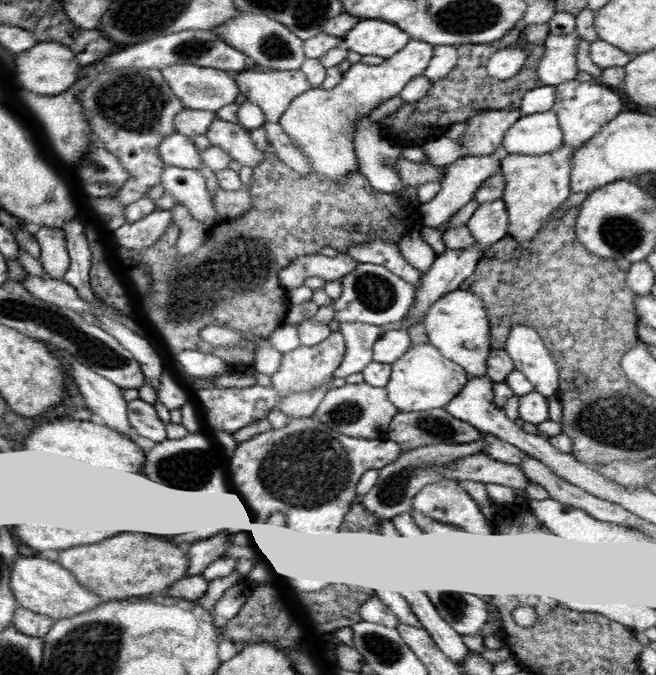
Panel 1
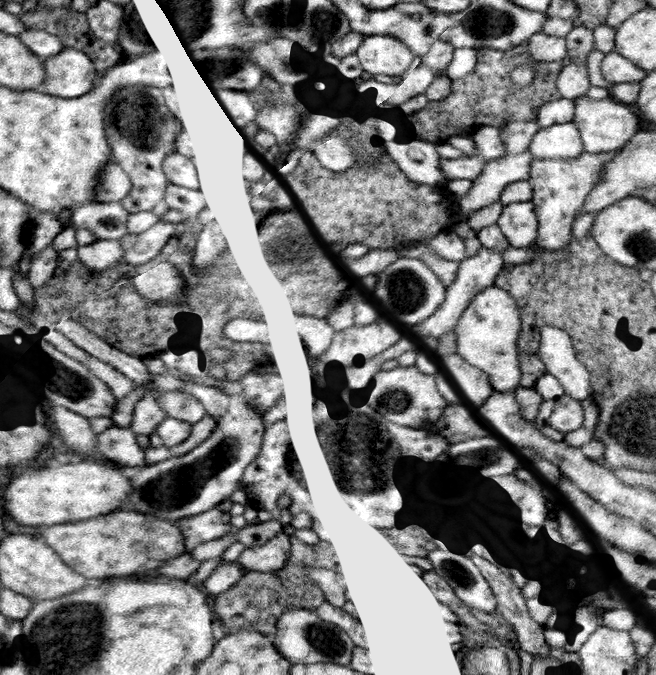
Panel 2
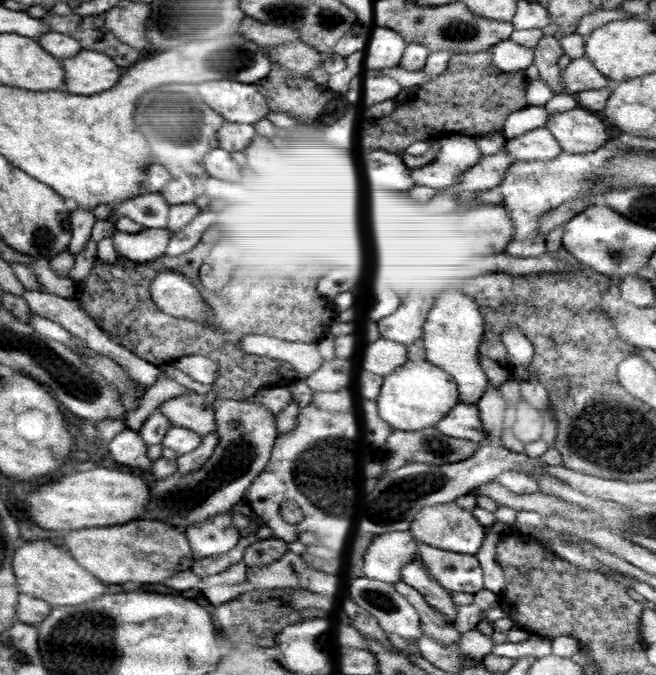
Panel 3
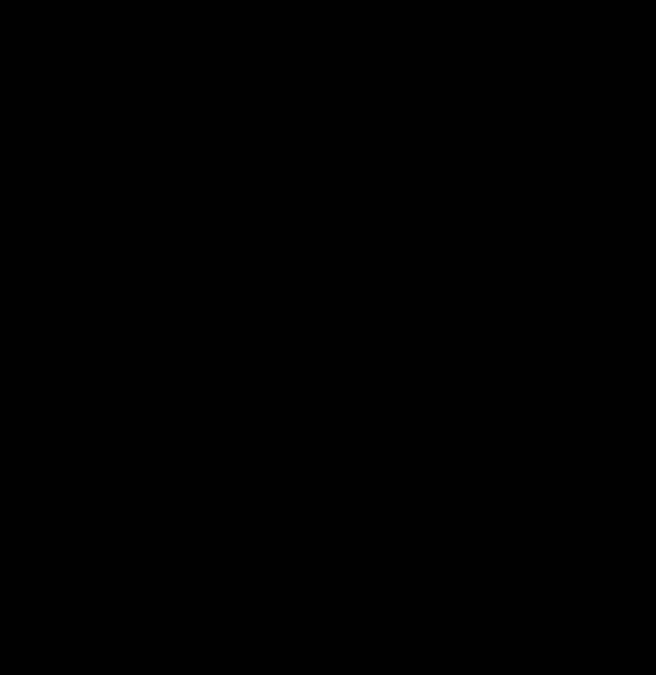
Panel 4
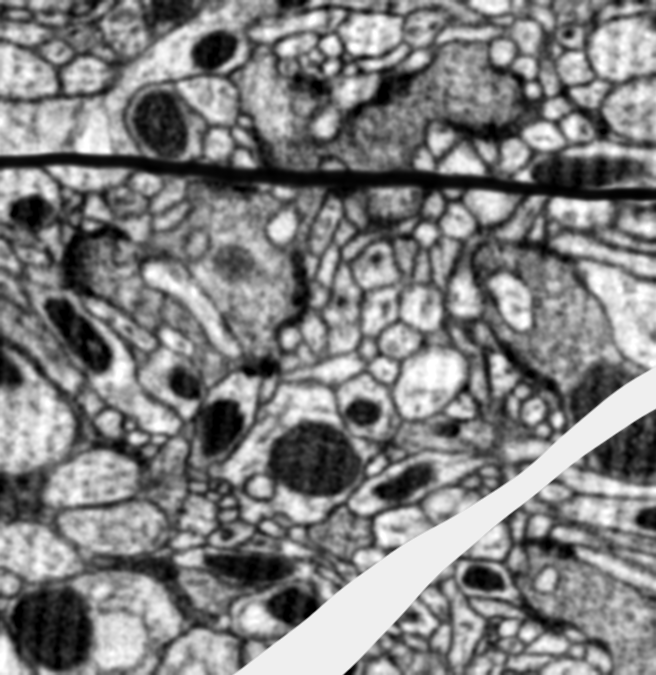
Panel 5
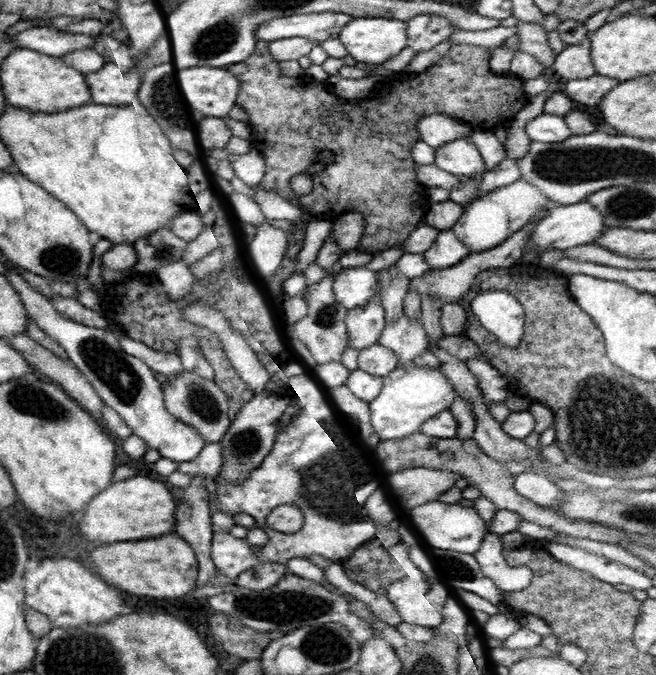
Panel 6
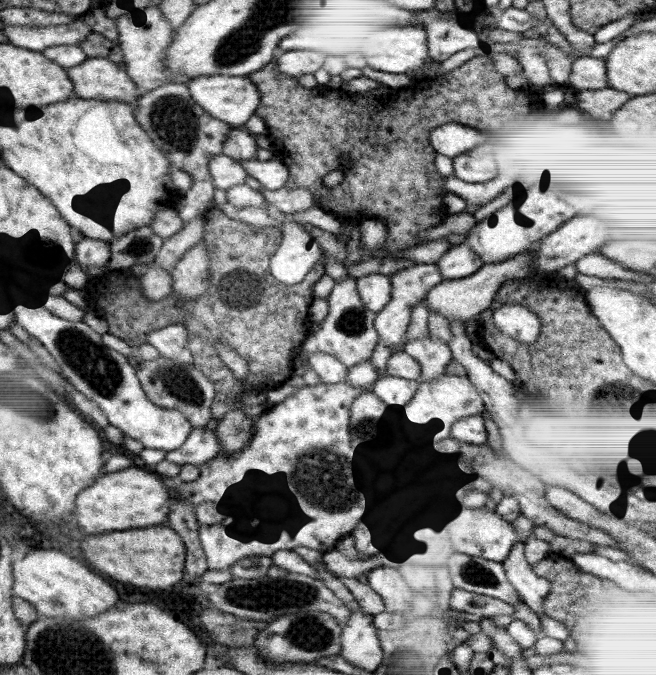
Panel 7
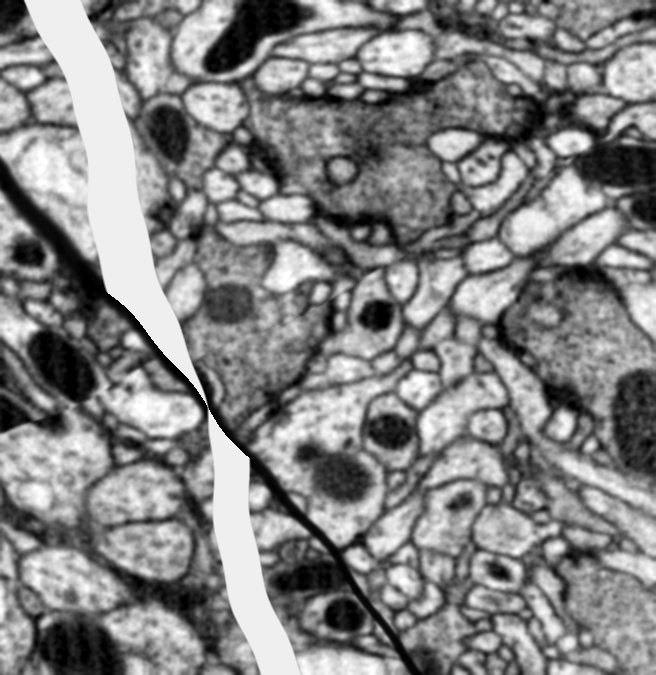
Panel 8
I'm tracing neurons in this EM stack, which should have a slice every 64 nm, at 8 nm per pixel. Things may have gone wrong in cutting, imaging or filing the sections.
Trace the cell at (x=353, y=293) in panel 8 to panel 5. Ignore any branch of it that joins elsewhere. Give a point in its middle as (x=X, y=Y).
(x=342, y=314)

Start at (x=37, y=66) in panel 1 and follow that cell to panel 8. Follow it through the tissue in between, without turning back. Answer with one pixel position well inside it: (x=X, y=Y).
(x=54, y=101)

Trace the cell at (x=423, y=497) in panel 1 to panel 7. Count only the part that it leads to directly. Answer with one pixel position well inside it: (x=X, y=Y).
(x=483, y=534)

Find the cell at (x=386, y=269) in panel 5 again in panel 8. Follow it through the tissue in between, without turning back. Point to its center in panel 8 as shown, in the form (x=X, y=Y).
(x=401, y=276)

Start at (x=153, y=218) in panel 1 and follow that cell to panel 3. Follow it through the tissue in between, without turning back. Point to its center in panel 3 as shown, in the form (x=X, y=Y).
(x=183, y=241)

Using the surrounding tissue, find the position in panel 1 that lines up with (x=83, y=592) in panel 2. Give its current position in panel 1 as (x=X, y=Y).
(x=101, y=613)

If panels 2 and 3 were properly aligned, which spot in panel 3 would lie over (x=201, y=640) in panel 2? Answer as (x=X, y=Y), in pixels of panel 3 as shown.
(x=204, y=652)

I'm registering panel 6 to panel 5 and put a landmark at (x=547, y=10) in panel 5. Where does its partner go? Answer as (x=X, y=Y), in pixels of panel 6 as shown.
(x=550, y=9)

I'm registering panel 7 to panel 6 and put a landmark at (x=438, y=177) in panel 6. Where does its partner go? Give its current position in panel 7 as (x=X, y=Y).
(x=456, y=187)

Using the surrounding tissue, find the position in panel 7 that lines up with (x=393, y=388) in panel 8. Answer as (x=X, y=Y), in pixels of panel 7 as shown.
(x=374, y=392)

